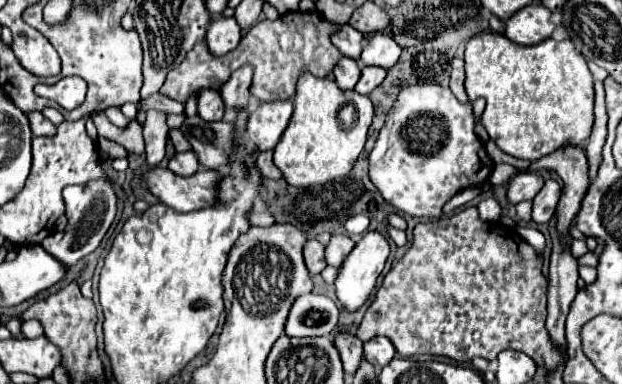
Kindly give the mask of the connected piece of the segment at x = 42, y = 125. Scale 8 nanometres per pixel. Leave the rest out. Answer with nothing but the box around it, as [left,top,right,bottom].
[28,111,56,137]

